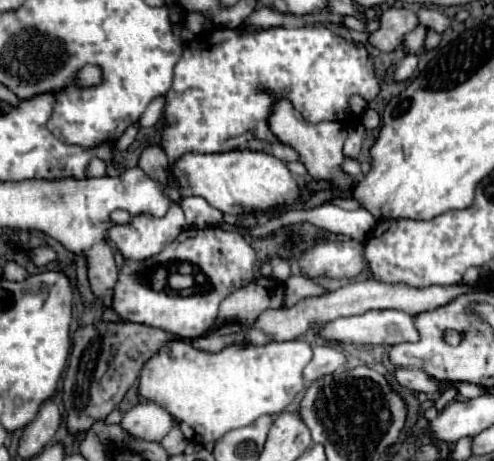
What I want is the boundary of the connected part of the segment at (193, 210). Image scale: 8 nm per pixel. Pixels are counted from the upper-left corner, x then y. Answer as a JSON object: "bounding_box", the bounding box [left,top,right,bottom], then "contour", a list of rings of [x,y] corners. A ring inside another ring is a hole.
{"bounding_box":[180,196,224,228],"contour":[[[196,196],[182,198],[180,206],[182,206],[182,210],[186,214],[186,222],[190,226],[204,228],[204,226],[220,226],[220,224],[224,224],[222,212],[216,210],[214,206],[210,206],[204,198],[196,198]]]}

